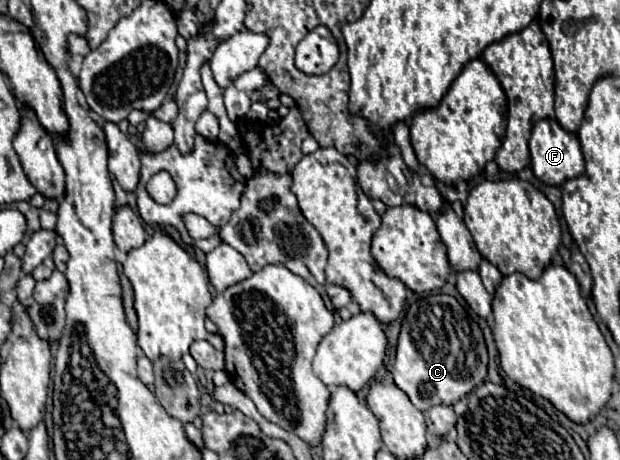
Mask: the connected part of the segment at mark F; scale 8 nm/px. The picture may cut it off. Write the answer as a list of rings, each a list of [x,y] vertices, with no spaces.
[[[549,118],[549,120],[541,120],[533,126],[531,132],[531,140],[529,140],[529,150],[531,150],[531,168],[533,174],[549,184],[549,186],[561,186],[563,182],[567,182],[569,178],[577,178],[577,174],[581,174],[581,170],[585,170],[585,162],[583,162],[583,154],[581,154],[581,144],[577,142],[577,136],[563,130],[559,126],[557,120]]]

